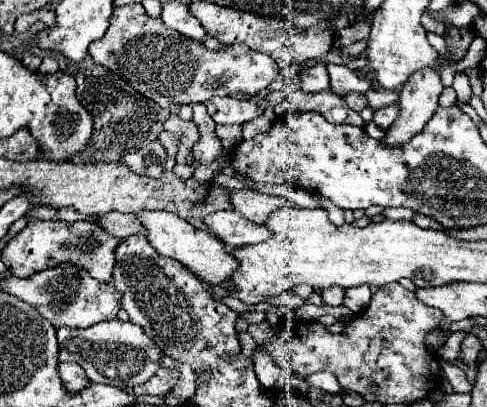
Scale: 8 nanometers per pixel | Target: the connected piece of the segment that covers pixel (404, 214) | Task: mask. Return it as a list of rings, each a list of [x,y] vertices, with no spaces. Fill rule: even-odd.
[[[392,207],[392,209],[384,209],[384,217],[388,219],[400,219],[400,221],[414,221],[416,211],[412,209],[404,209],[404,207]]]

